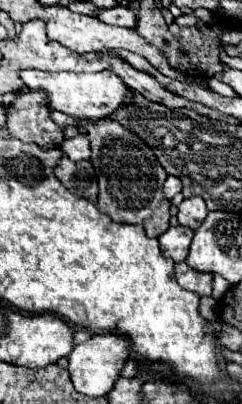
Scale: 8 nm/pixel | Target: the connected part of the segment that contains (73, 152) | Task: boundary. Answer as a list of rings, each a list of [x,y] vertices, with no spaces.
[[[78,134],[78,136],[70,138],[70,140],[64,140],[60,148],[74,162],[90,158],[90,142],[88,142],[88,138],[84,134]]]

